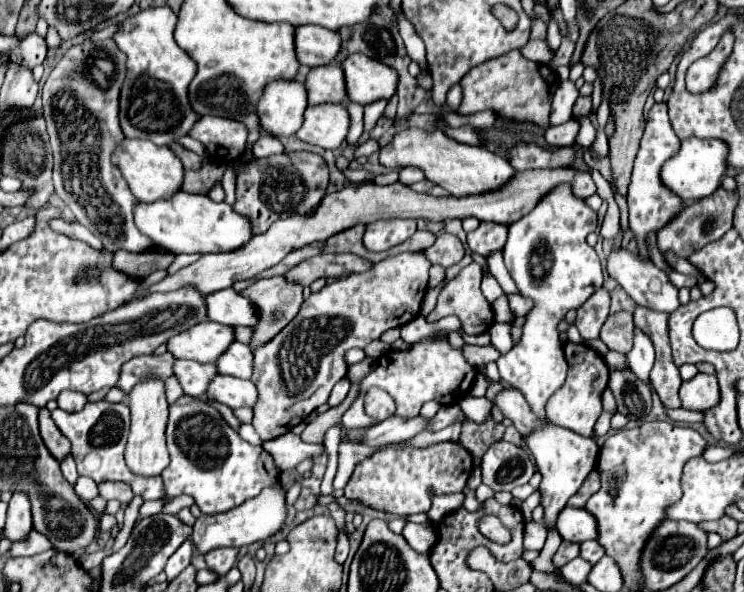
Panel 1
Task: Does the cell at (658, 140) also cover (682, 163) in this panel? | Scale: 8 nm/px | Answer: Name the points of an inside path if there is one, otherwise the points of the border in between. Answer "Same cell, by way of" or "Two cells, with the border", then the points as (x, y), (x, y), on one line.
Two cells, with the border (681, 140), (680, 150), (676, 153), (676, 156), (670, 157), (662, 165), (660, 179), (663, 181), (666, 189), (681, 197), (683, 202)

